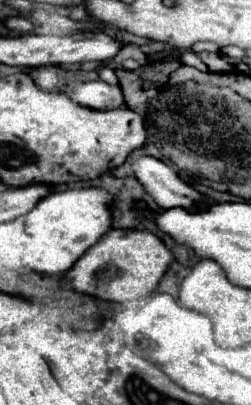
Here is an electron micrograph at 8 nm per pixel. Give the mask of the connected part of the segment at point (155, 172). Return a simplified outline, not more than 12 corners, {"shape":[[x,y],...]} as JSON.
{"shape":[[136,157],[132,169],[162,209],[202,197],[156,157]]}

